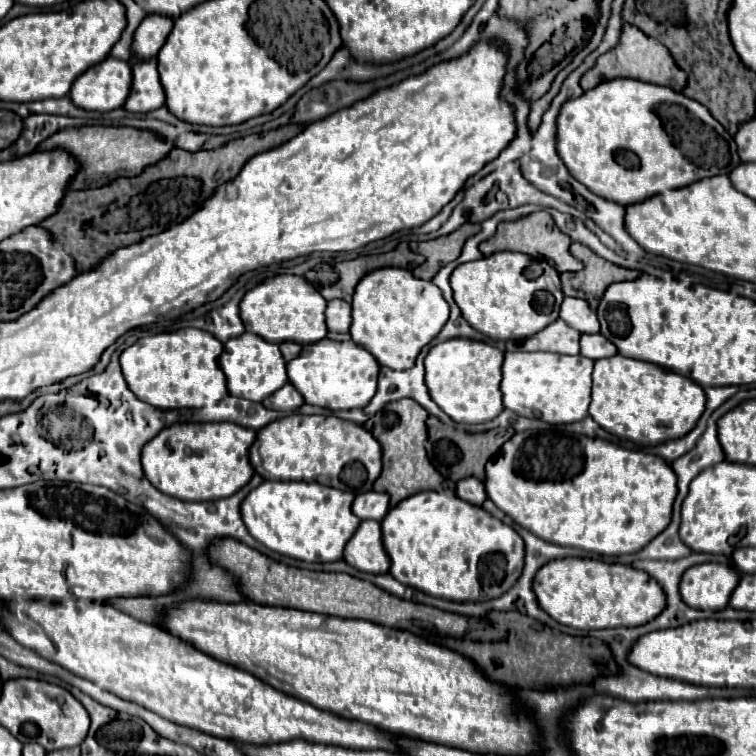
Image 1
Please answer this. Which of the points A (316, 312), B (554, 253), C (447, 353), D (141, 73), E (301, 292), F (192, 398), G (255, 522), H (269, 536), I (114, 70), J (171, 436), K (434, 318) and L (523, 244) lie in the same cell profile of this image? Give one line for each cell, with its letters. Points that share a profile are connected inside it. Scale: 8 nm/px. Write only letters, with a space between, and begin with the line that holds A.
A E
B L
C
D
F
G H
I
J
K

